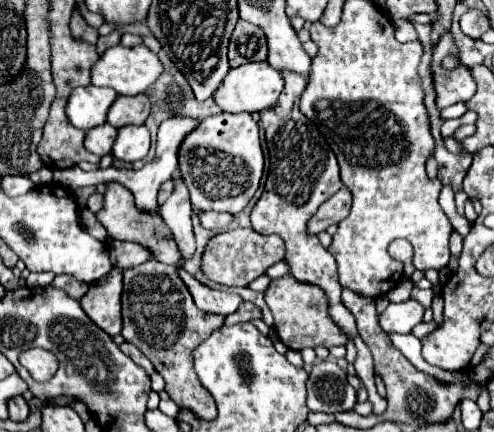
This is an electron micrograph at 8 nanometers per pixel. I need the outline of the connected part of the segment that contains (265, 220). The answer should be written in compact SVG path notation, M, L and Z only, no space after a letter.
M282 71L282 79L284 79L284 91L282 91L278 103L274 107L260 111L260 125L264 127L268 153L270 153L270 171L266 177L264 193L260 195L260 199L256 201L256 205L250 213L252 227L254 227L254 231L258 231L262 235L270 235L270 233L280 235L286 241L286 261L290 263L290 275L296 277L298 281L314 283L328 293L330 317L334 319L336 325L340 325L346 331L348 337L354 339L356 349L358 349L358 357L354 363L356 375L362 379L364 387L368 389L370 403L374 405L374 413L380 415L386 411L386 401L376 393L374 365L372 365L370 351L366 349L364 341L358 337L356 325L354 325L354 315L346 309L346 305L342 301L342 287L338 281L338 265L329 251L321 245L318 236L307 234L308 219L318 211L318 207L328 197L332 197L342 187L338 161L336 161L336 155L332 153L332 149L328 147L326 139L320 135L318 127L298 111L300 95L306 87L306 77L302 77L300 73L294 73L294 71Z

